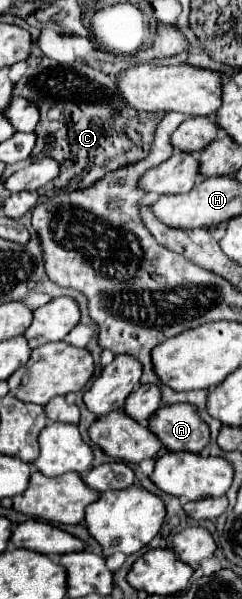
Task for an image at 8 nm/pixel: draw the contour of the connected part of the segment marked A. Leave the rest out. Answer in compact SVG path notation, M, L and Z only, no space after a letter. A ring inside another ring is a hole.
M189 403L159 407L149 417L149 429L169 451L199 453L209 445L209 425L201 419L197 407Z

